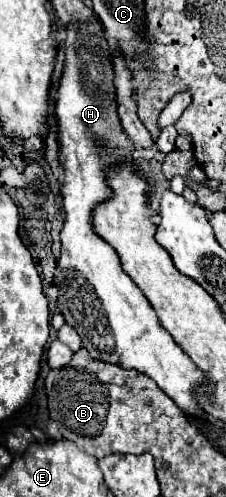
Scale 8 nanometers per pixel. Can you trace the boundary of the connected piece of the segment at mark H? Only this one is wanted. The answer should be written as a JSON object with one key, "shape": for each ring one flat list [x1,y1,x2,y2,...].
{"shape":[[96,19,92,25,82,25,80,29,68,29,64,43,64,71,60,77,60,89,56,99,56,117,58,117,58,141,62,153,64,167,64,211,66,223,62,229,62,257,58,259,58,267,54,273,54,285,58,289,58,309,64,315,66,323,76,329,82,339,82,347,88,349,90,357,120,365,124,369,134,369,152,381,156,381,158,389,162,389,188,417,206,419,206,411,198,405,196,391,206,381,204,373,194,365,194,361,174,343,170,333,162,329,152,305,146,301,144,293,126,277,120,267,118,253,100,237,96,237,90,219,92,209,110,197,110,187,106,185,106,167,114,163,134,163,134,145,124,133,118,113,116,113,116,97,114,97,114,71,110,61,110,45,106,41,102,23]]}

